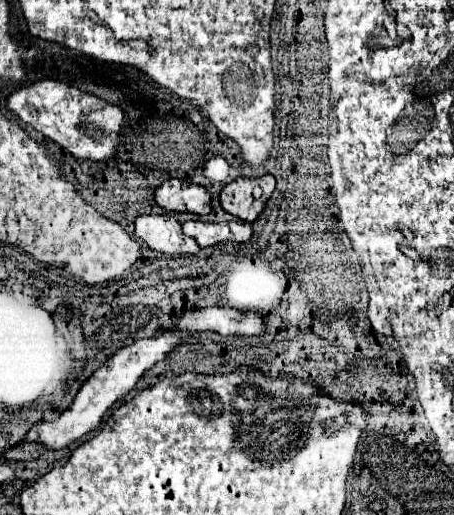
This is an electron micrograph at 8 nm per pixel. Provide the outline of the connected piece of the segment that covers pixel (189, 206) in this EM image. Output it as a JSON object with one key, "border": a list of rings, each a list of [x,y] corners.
{"border":[[[171,178],[163,182],[155,190],[155,202],[173,212],[189,212],[189,214],[209,214],[211,196],[209,192],[195,182]]]}

